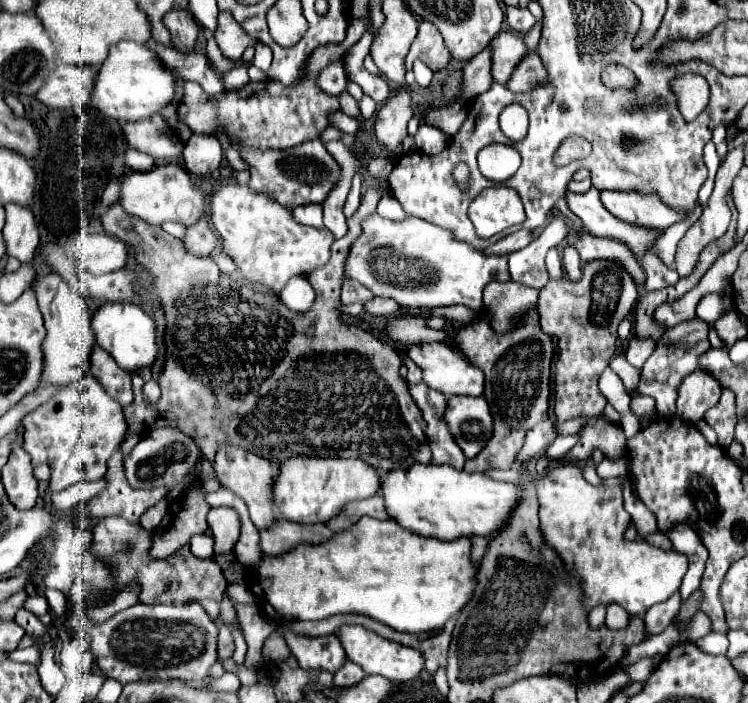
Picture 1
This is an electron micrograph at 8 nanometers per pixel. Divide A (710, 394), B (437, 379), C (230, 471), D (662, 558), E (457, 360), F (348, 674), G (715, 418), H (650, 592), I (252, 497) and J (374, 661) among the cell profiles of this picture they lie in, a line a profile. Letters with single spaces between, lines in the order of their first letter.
A
B E
C I
D H
F
G
J

